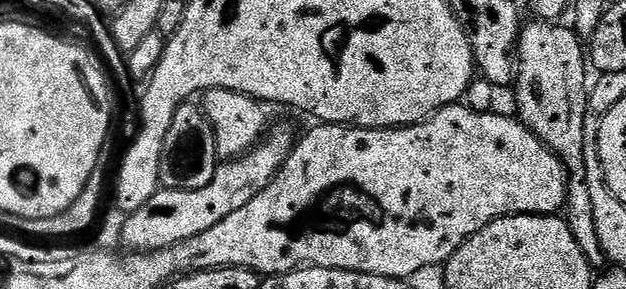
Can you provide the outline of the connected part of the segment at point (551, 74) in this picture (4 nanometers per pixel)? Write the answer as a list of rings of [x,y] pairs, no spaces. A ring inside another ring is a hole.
[[[534,20],[531,21],[531,26],[523,25],[518,35],[518,45],[516,47],[516,77],[512,83],[512,91],[514,90],[514,102],[518,105],[516,111],[517,117],[529,130],[538,137],[539,140],[545,142],[546,146],[556,157],[562,161],[562,165],[566,168],[568,175],[566,180],[566,204],[564,207],[564,217],[568,228],[572,228],[572,237],[576,240],[576,244],[580,244],[580,252],[584,252],[584,256],[589,260],[591,267],[599,268],[605,267],[608,259],[605,252],[602,251],[600,244],[600,236],[596,236],[596,216],[592,212],[592,196],[588,192],[588,168],[584,168],[584,120],[586,119],[586,96],[588,93],[588,81],[586,82],[586,70],[588,71],[588,58],[584,53],[583,41],[574,33],[569,25],[558,26],[562,24],[555,24],[550,20]]]

